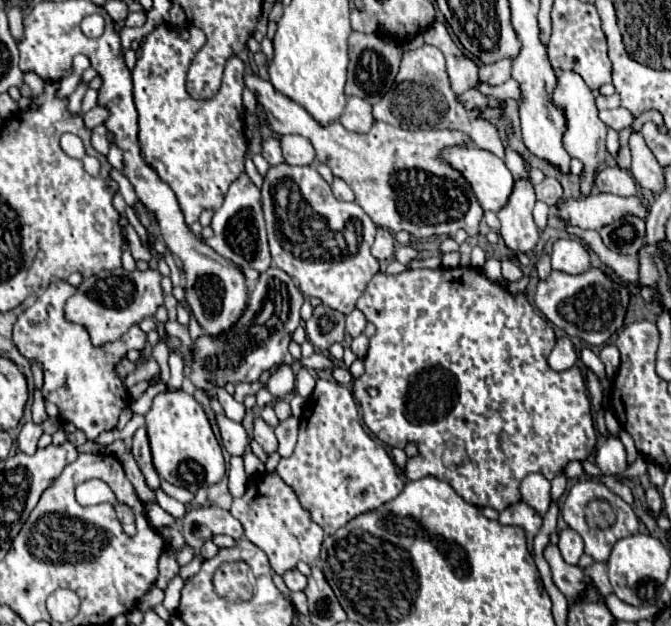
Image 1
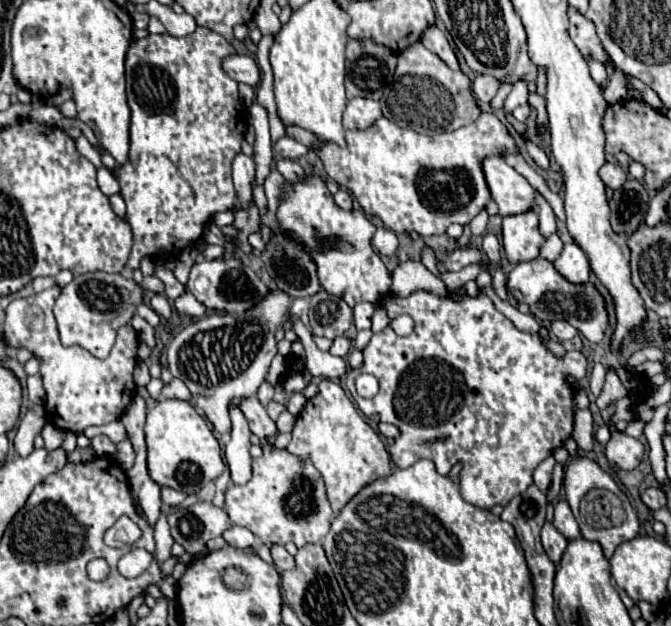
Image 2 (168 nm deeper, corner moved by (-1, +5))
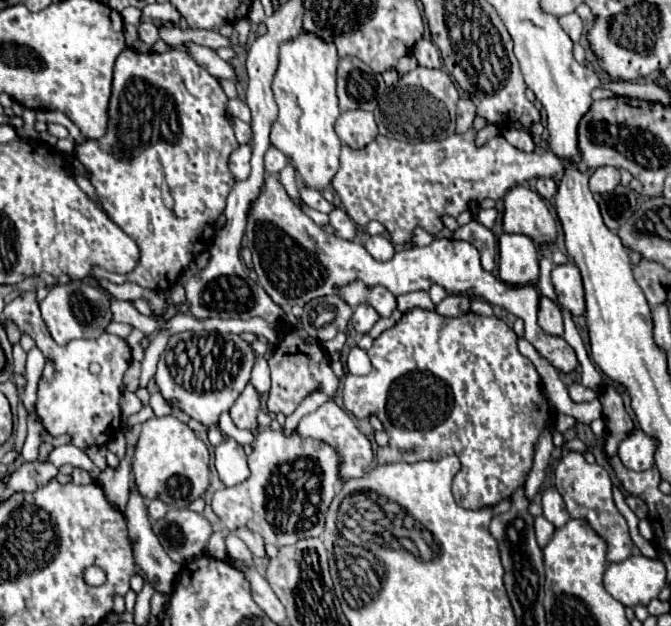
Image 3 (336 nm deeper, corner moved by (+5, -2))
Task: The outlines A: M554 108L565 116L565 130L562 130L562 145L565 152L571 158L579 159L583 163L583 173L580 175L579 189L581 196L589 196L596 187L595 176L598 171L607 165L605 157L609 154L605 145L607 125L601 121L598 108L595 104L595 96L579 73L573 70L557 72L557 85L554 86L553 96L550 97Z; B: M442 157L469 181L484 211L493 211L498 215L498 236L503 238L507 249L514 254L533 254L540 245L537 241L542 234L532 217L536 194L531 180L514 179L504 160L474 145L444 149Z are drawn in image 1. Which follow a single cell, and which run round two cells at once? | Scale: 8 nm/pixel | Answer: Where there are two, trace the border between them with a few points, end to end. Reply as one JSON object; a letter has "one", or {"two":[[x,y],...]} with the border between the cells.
{"A":"one","B":{"two":[[516,179],[510,197],[496,214]]}}

